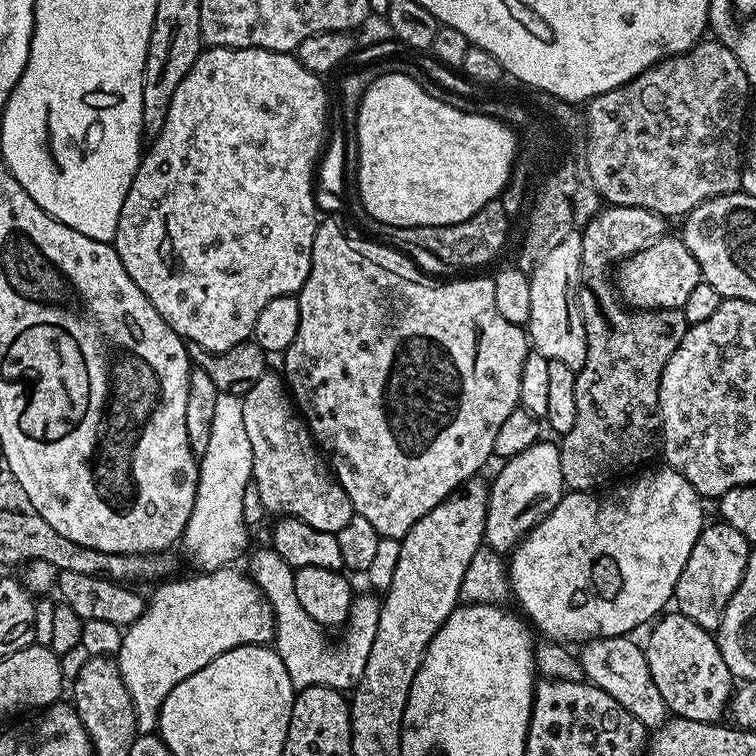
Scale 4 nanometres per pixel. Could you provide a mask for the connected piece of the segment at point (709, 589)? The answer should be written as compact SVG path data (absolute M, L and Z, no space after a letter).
M709 523L698 534L698 542L694 542L694 550L690 550L686 566L682 566L682 574L674 593L674 604L678 611L711 633L715 633L722 622L726 602L730 602L734 590L738 590L738 582L742 582L750 551L749 540L734 530L734 526L715 523Z

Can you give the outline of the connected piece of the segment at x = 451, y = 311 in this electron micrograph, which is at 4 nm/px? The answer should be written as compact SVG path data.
M321 219L317 223L310 274L298 293L298 334L294 334L294 342L290 342L288 349L282 353L282 375L299 415L312 433L312 439L330 461L336 481L342 490L346 490L353 513L366 518L366 522L378 530L381 538L388 539L389 536L396 542L407 534L410 526L418 522L418 518L434 510L438 502L455 492L464 481L473 479L479 473L476 471L487 462L488 456L493 455L492 447L498 429L520 403L522 366L530 351L530 341L527 331L521 325L506 322L506 318L498 314L498 306L494 306L494 282L487 275L484 277L480 276L484 274L476 274L473 280L448 280L443 284L440 280L431 280L428 277L431 275L421 270L416 261L400 249L373 240L355 240L347 236L343 226L336 220Z

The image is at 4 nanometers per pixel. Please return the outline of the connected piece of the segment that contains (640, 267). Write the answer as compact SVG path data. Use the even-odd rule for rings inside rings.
M665 234L661 240L655 240L648 248L638 250L620 261L614 272L614 283L620 293L620 299L633 310L683 309L690 290L702 283L702 277L698 262L684 245L683 239L676 237L675 240L672 234Z

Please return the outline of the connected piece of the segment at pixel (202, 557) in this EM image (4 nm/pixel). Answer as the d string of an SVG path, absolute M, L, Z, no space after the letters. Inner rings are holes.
M222 392L214 409L214 423L210 429L210 443L207 444L203 456L198 460L200 477L196 487L194 498L194 510L190 514L190 522L186 522L182 545L188 551L192 559L193 569L207 574L235 565L236 559L248 548L248 532L250 526L244 520L242 514L242 494L246 486L252 483L252 451L250 450L250 438L246 434L246 422L242 419L242 399L233 396L231 392Z

